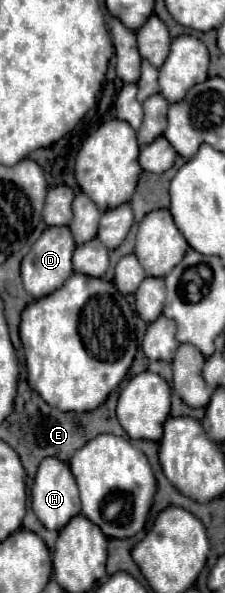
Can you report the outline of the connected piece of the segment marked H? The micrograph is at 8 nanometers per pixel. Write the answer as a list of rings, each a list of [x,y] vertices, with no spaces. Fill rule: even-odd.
[[[45,457],[37,469],[37,475],[31,485],[31,505],[39,521],[47,529],[61,529],[75,513],[81,513],[79,509],[79,491],[75,485],[75,477],[67,463],[59,461],[57,457]]]

